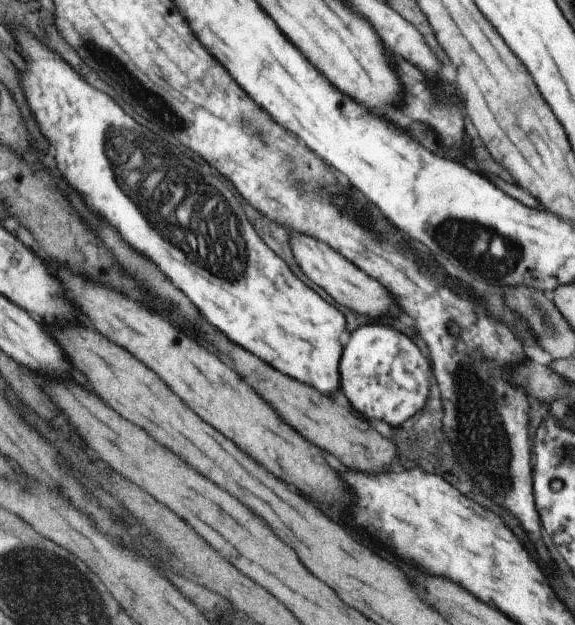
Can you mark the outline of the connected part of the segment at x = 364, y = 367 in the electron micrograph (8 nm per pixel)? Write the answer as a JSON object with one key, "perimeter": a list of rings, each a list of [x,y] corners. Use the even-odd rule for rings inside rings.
{"perimeter":[[[369,324],[351,332],[342,350],[339,368],[343,368],[343,396],[359,416],[398,427],[423,408],[429,364],[407,336],[383,324]]]}

